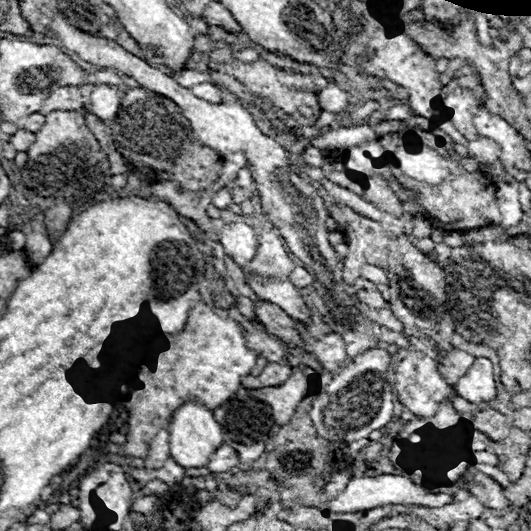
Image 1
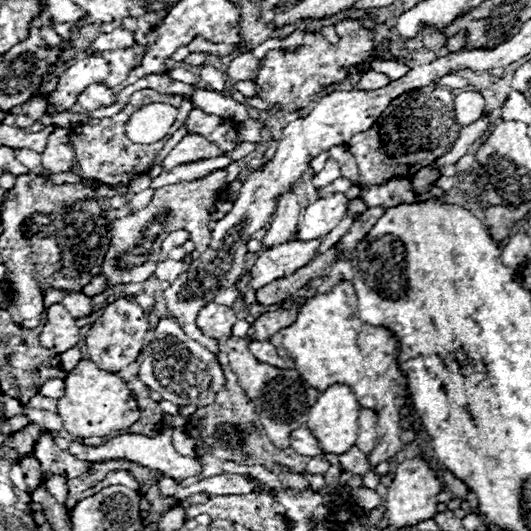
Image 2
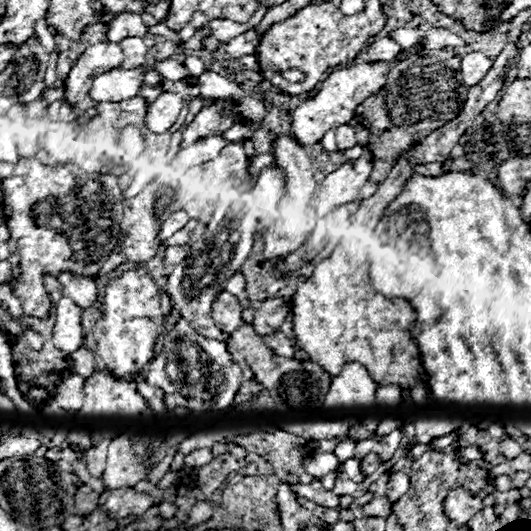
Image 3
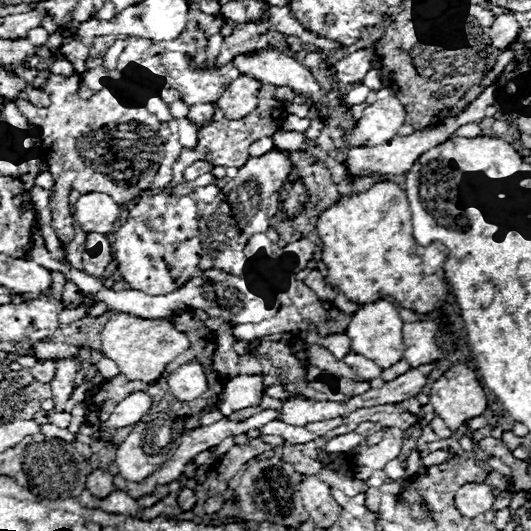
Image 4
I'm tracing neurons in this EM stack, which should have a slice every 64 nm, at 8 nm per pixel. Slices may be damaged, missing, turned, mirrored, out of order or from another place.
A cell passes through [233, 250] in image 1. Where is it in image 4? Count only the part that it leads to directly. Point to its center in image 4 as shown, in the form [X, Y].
[377, 124]

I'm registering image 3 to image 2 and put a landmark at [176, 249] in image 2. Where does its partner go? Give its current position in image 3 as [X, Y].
[180, 230]

